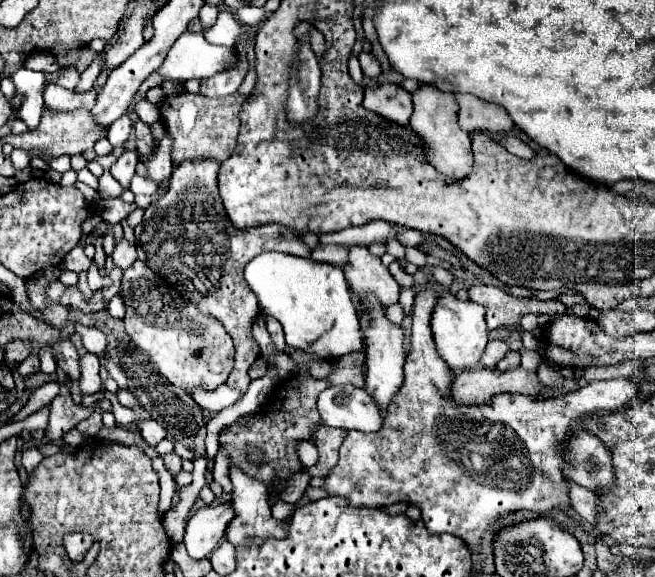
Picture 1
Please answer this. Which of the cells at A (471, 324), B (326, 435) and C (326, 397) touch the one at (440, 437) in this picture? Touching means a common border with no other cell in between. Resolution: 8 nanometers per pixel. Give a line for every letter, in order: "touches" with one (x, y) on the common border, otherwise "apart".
A: touches (433, 338)
B: touches (338, 454)
C: touches (369, 432)

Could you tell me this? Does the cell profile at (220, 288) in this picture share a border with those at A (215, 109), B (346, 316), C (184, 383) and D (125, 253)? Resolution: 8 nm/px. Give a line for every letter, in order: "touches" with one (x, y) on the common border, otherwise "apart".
A: touches (198, 158)
B: touches (256, 256)
C: touches (204, 312)
D: touches (136, 248)

